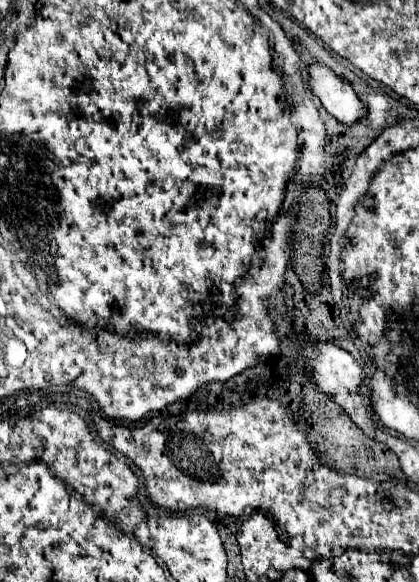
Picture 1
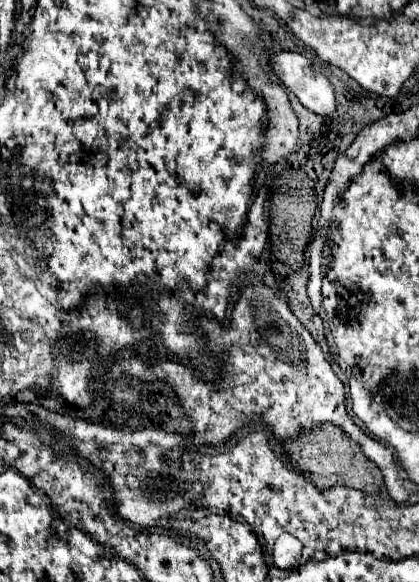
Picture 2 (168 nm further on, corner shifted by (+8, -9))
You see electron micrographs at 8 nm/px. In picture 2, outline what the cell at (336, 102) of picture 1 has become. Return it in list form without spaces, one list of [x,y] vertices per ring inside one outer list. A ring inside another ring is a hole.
[[[283,51],[271,57],[271,63],[283,85],[295,93],[303,107],[325,117],[335,113],[337,99],[331,83],[323,73],[313,73],[313,65],[307,57],[301,53]]]

